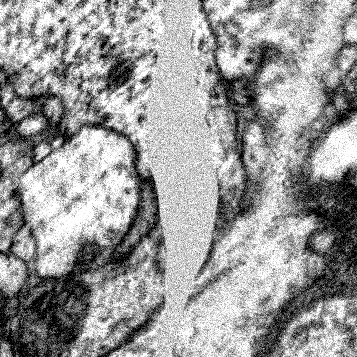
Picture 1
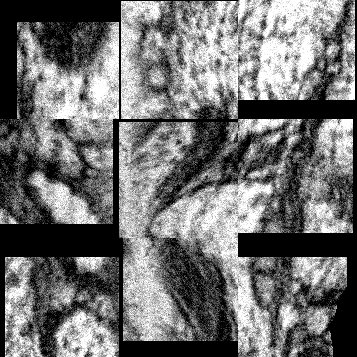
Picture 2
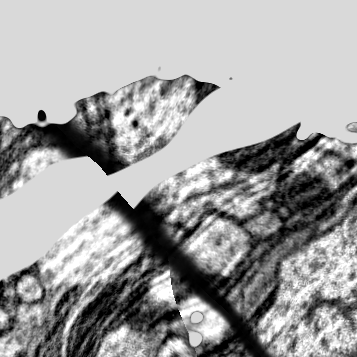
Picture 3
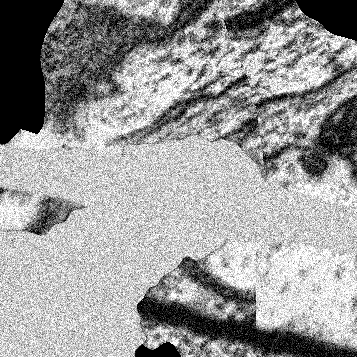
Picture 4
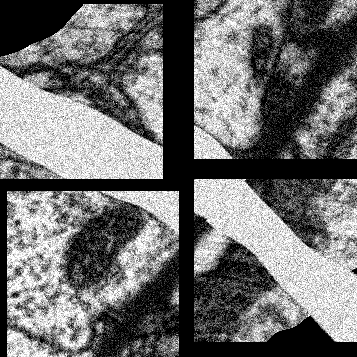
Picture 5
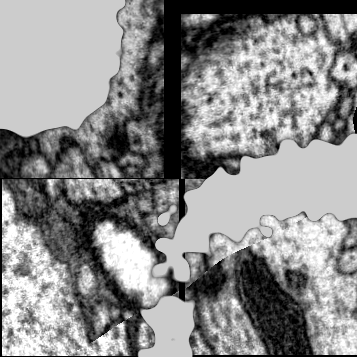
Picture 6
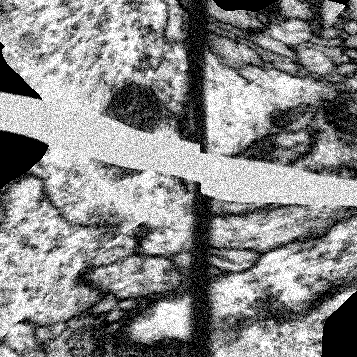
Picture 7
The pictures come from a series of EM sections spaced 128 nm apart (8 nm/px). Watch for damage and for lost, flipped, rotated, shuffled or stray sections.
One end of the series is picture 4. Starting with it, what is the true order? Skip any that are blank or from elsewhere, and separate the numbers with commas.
4, 1, 7, 5, 2, 6, 3

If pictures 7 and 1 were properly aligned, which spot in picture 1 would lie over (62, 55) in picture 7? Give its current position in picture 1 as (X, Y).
(75, 0)

